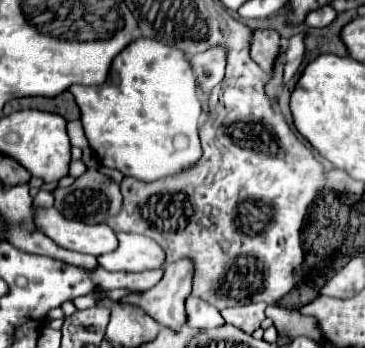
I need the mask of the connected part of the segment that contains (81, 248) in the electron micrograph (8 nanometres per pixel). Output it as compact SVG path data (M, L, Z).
M34 208L34 214L36 226L62 248L92 256L102 256L118 248L118 238L108 224L88 226L78 220L66 220L62 214L58 214L56 208L48 210Z

